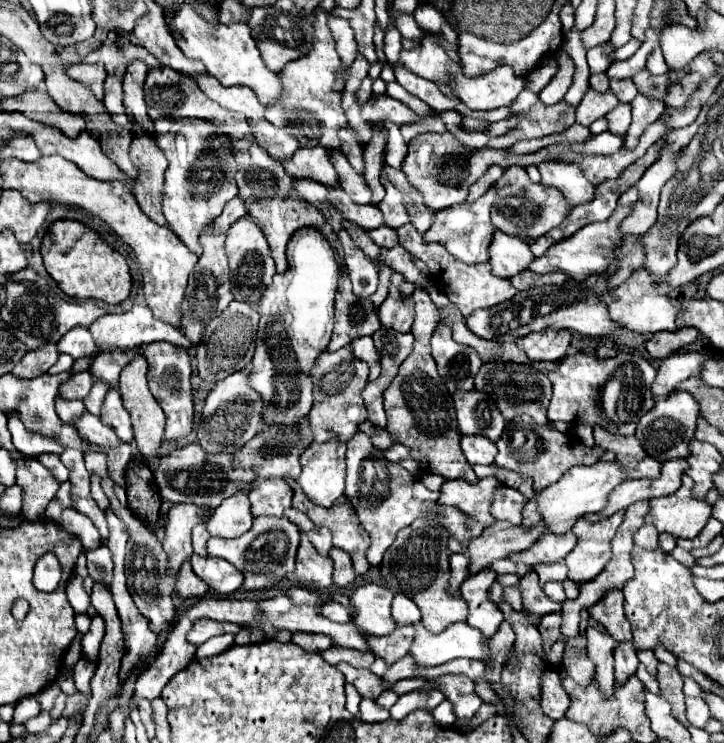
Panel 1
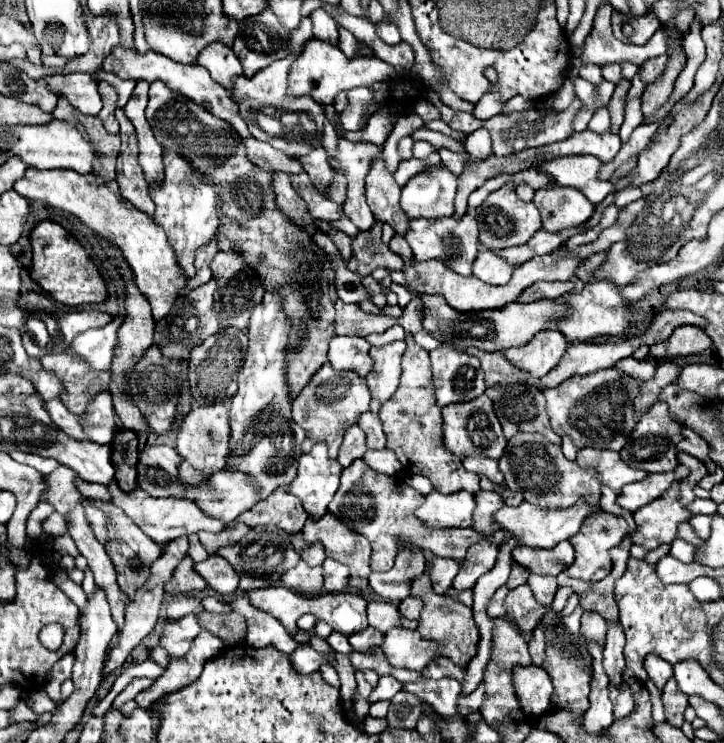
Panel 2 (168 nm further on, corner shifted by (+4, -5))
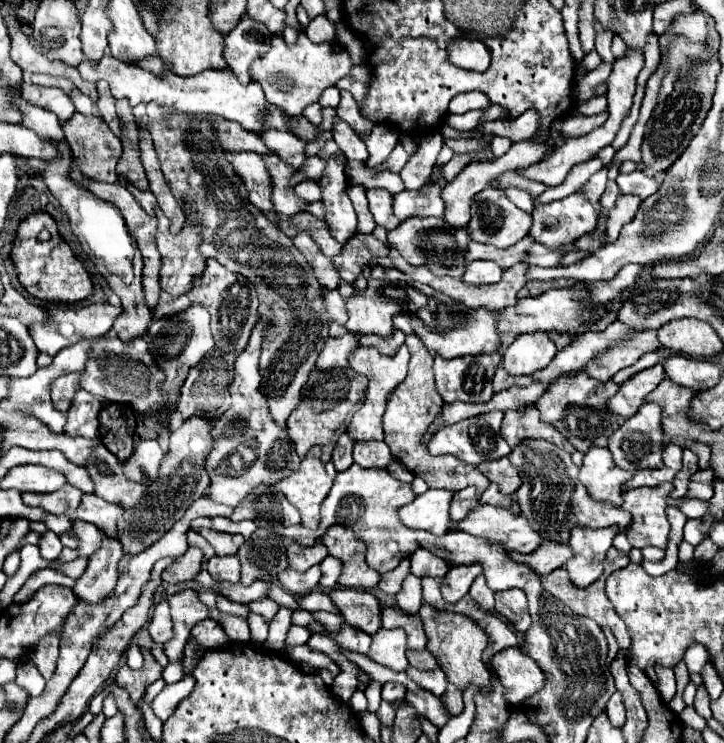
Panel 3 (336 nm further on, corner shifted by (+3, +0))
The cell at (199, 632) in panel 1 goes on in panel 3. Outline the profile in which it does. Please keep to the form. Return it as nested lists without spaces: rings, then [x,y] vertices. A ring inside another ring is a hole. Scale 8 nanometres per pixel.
[[[163,600],[155,606],[151,622],[149,622],[149,632],[151,632],[153,640],[161,646],[165,646],[173,638],[173,620],[169,614],[169,602],[167,600]]]

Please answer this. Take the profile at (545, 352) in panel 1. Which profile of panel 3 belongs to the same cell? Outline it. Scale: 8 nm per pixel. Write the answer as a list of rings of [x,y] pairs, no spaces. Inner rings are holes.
[[[527,332],[519,334],[503,352],[503,366],[509,374],[525,376],[535,370],[543,370],[557,354],[555,342],[549,338],[549,332]]]

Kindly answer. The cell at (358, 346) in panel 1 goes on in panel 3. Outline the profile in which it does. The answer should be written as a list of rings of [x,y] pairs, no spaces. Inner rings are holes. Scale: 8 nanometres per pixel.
[[[343,334],[339,338],[327,338],[323,352],[317,358],[319,370],[331,370],[331,368],[345,368],[349,364],[351,354],[359,348],[359,336],[357,334]]]

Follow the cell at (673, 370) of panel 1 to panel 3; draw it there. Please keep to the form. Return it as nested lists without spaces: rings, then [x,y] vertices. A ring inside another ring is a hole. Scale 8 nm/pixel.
[[[661,362],[655,364],[653,368],[647,368],[647,370],[639,372],[639,374],[635,374],[633,378],[629,378],[629,380],[621,386],[619,394],[615,394],[615,396],[609,400],[609,408],[611,408],[615,414],[619,414],[621,418],[631,418],[631,416],[639,410],[639,406],[645,402],[647,394],[649,394],[651,390],[655,390],[657,384],[659,384],[663,378],[665,378],[665,368],[663,368]]]

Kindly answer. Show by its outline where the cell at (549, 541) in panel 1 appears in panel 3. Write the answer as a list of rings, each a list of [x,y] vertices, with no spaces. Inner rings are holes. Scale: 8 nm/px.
[[[545,542],[545,546],[537,548],[533,554],[511,552],[509,556],[517,562],[529,562],[539,576],[545,576],[555,568],[565,566],[565,562],[573,556],[573,550],[567,542]]]

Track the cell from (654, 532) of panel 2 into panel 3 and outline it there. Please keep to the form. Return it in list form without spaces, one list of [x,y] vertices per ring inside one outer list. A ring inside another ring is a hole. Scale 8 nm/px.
[[[663,482],[653,488],[635,488],[625,492],[623,510],[629,510],[633,514],[633,524],[627,530],[627,538],[633,548],[645,548],[645,546],[667,546],[669,536],[669,522],[665,516],[667,500],[673,490],[671,482]]]

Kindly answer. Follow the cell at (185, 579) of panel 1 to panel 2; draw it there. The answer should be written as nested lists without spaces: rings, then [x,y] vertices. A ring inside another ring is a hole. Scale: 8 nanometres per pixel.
[[[184,557],[176,567],[172,579],[166,583],[166,593],[170,595],[196,595],[204,589],[206,583],[204,579],[200,579],[200,575],[196,575],[192,557]]]

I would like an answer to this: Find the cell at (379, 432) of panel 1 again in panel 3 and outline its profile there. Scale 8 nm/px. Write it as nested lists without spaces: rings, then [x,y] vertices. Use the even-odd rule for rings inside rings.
[[[345,432],[341,434],[339,442],[337,442],[337,448],[333,450],[333,464],[337,468],[337,472],[343,472],[349,464],[353,464],[353,438]]]

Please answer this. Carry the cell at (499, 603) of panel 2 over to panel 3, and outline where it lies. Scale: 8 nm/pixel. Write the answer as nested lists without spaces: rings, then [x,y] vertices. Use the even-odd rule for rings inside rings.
[[[483,574],[475,578],[475,582],[471,586],[471,594],[473,594],[475,602],[479,606],[483,606],[483,610],[489,610],[489,612],[493,610],[493,606],[495,606],[495,592],[485,584],[485,576]]]

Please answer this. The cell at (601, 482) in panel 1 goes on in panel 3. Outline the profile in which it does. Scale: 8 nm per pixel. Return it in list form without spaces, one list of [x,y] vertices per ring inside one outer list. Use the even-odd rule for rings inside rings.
[[[483,504],[465,522],[453,524],[453,530],[465,530],[473,536],[489,538],[489,542],[503,542],[507,550],[517,550],[521,554],[529,554],[543,544],[543,536],[531,528],[529,518],[519,512],[511,512],[509,508],[497,508]]]

